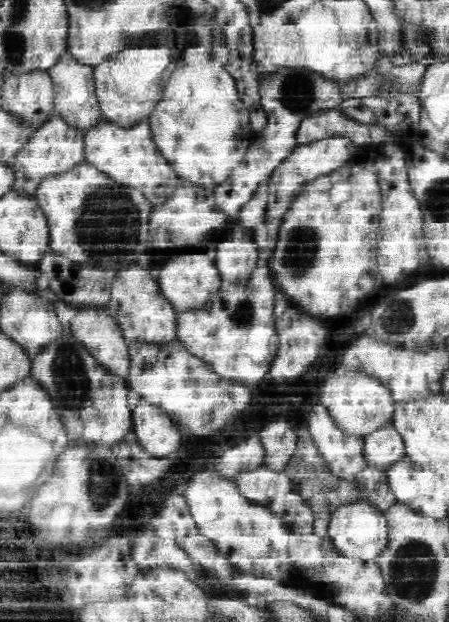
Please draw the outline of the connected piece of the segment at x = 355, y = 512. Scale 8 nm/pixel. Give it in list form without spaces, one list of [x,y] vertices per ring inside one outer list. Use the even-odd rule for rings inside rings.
[[[356,500],[341,505],[330,516],[329,539],[344,556],[363,562],[377,562],[389,541],[389,528],[385,512],[372,505],[370,500]]]

